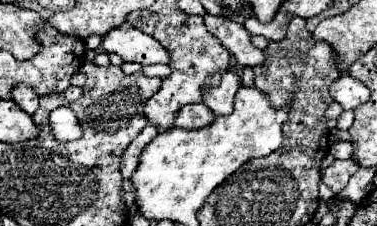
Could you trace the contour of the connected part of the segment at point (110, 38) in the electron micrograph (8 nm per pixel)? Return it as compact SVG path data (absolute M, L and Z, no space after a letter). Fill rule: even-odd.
M129 23L119 25L117 29L111 29L103 37L103 51L119 55L123 61L135 61L135 63L167 63L169 53L165 47L155 41L151 35L131 27Z

